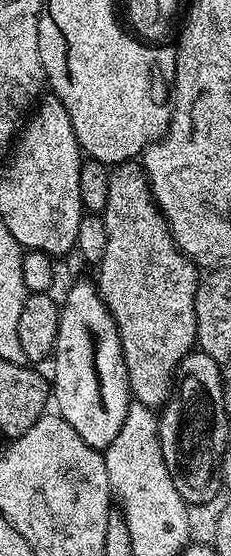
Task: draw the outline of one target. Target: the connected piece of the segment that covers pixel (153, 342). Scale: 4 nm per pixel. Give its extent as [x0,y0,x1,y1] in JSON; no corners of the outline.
[96,160,200,410]

